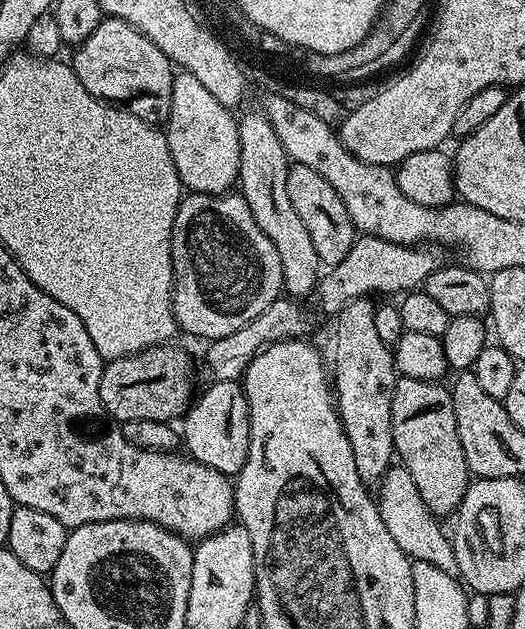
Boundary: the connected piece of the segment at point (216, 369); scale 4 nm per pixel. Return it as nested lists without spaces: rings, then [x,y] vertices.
[[[280,296],[272,304],[268,304],[268,308],[264,308],[264,312],[260,312],[260,316],[256,316],[256,320],[248,320],[248,324],[244,324],[244,328],[240,328],[236,332],[232,332],[223,338],[213,339],[209,343],[210,346],[206,350],[206,370],[210,373],[208,376],[210,382],[238,382],[245,375],[248,364],[261,350],[272,345],[274,342],[289,342],[297,339],[298,334],[306,326],[306,318],[302,315],[302,310],[297,301],[289,296]]]

